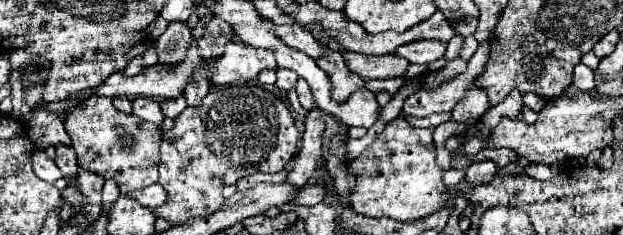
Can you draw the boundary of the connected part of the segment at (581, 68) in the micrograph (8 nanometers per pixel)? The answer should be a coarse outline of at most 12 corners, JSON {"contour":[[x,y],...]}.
{"contour":[[578,63],[572,85],[580,91],[594,89],[594,73]]}

